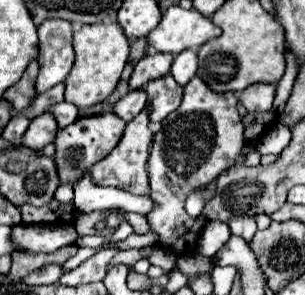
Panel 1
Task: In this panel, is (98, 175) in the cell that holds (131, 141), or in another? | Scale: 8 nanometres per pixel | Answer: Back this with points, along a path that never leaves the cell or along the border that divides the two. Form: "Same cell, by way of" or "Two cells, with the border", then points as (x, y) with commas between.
Same cell, by way of (103, 164)

